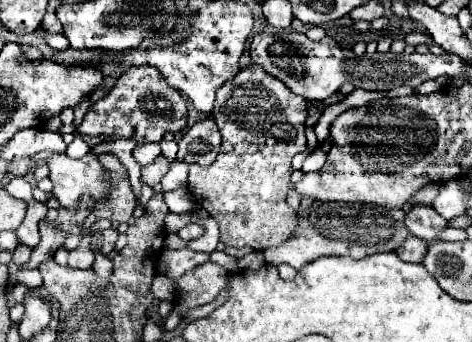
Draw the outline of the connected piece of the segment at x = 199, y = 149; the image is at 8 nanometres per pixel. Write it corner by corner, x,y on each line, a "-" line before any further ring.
199,120
189,126
179,138
177,160
187,164
209,166
215,162
221,146
221,134
213,120

